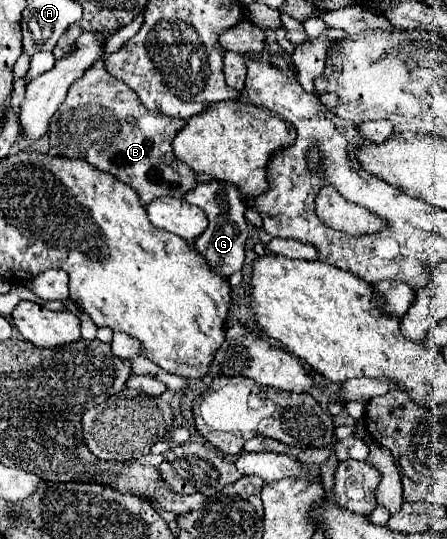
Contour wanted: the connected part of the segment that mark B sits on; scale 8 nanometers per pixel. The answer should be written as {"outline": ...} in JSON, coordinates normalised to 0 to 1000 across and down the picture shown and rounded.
{"outline":[[[230,111],[213,115],[150,171],[150,182],[128,200],[110,234],[114,275],[128,289],[177,293],[226,319],[253,323],[289,341],[320,378],[360,364],[409,367],[441,341],[436,319],[391,293],[383,263],[418,223],[387,219],[360,208],[338,208],[306,186],[306,174],[248,145]]]}

